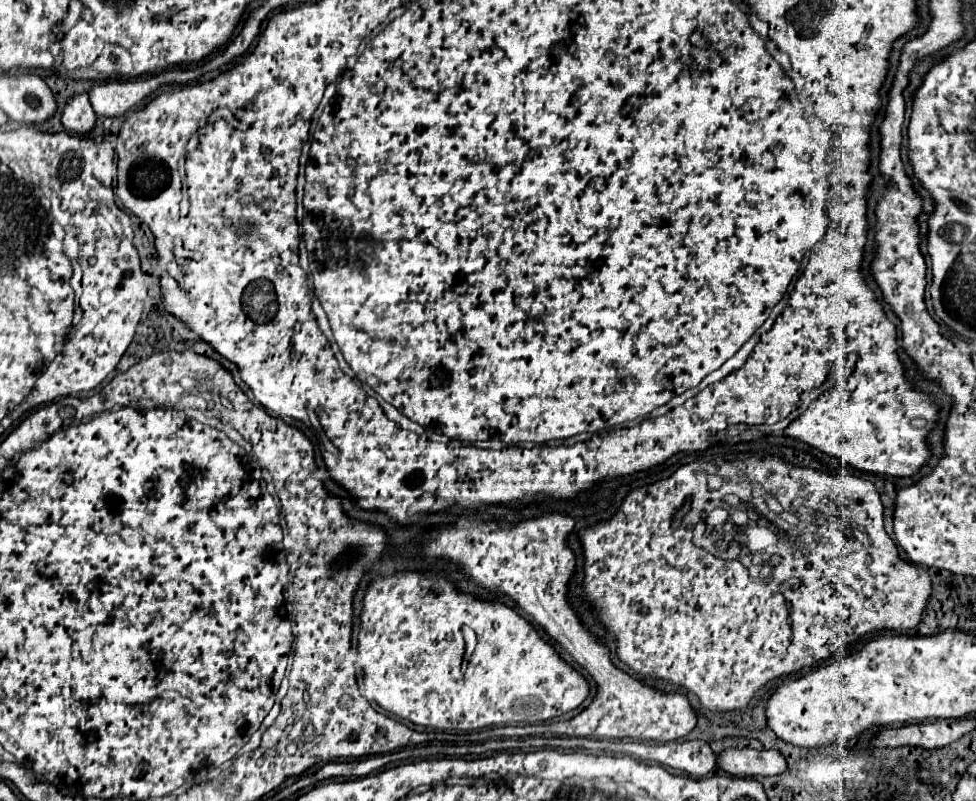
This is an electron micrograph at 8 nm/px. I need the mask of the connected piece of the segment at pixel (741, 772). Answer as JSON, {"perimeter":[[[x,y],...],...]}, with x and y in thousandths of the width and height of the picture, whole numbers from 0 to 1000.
{"perimeter":[[[743,935],[735,943],[735,958],[753,970],[788,970],[798,968],[806,960],[804,945],[790,935],[790,938],[776,938],[776,935]]]}

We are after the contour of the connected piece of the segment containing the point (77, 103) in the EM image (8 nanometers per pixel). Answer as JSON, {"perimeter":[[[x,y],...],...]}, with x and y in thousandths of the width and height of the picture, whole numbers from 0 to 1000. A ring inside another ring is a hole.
{"perimeter":[[[79,116],[69,124],[63,139],[63,154],[69,164],[75,166],[91,166],[97,156],[97,141],[89,124],[89,116]]]}

